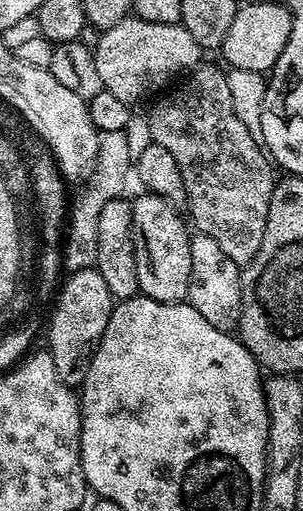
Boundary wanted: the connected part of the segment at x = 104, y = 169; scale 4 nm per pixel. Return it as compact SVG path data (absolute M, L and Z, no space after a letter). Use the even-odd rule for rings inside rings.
M125 131L101 133L98 141L98 160L94 166L93 176L88 180L86 190L70 208L60 260L67 273L82 269L91 269L98 258L99 218L104 205L112 199L121 197L126 191L128 174L132 172L132 154L128 148Z

